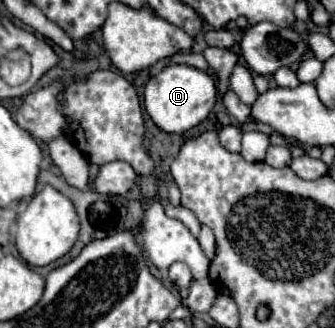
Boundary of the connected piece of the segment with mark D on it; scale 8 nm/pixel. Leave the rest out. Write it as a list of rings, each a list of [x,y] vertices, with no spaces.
[[[167,65],[161,73],[147,81],[143,101],[149,117],[161,131],[183,135],[207,119],[217,101],[217,89],[213,77],[205,71],[193,69],[189,65]]]

